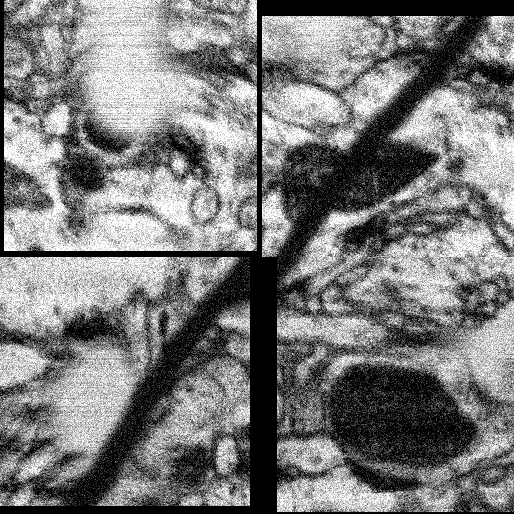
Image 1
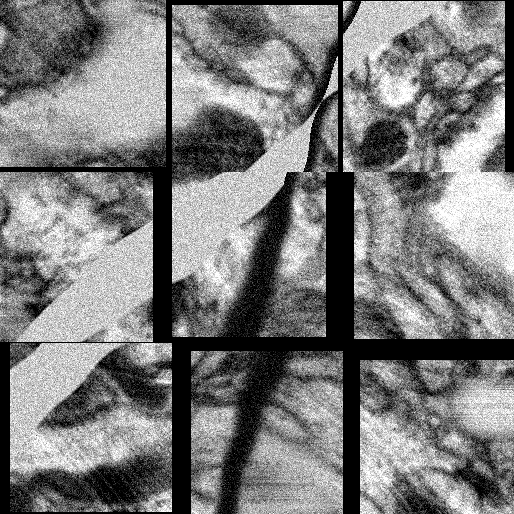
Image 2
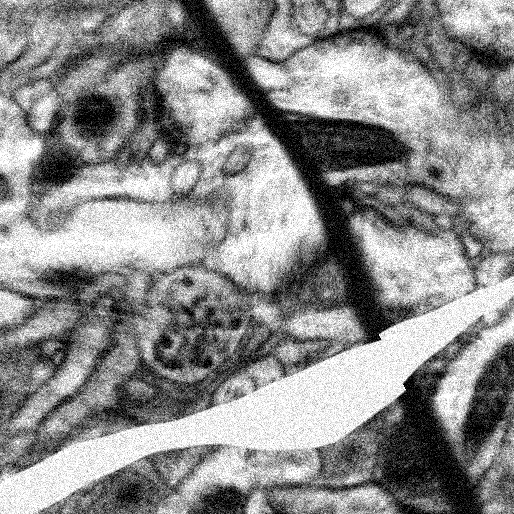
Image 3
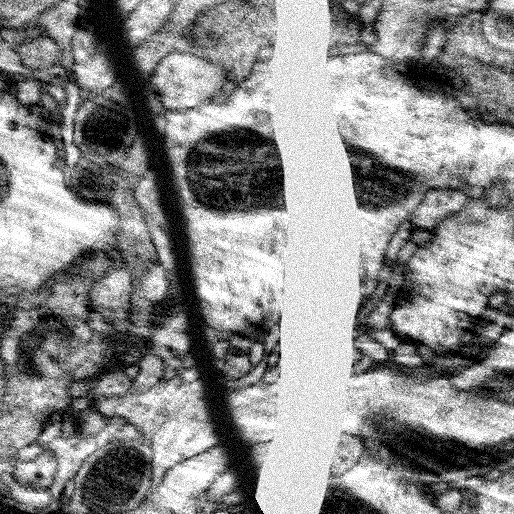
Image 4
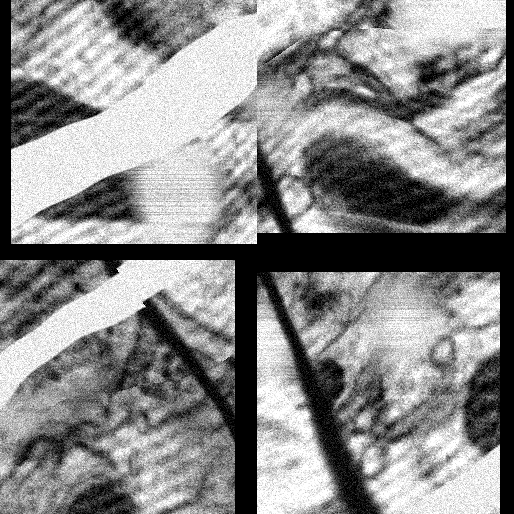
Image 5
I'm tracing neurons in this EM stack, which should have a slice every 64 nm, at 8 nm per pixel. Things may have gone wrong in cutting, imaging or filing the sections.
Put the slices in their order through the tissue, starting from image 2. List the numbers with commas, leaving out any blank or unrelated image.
2, 4, 5, 1, 3

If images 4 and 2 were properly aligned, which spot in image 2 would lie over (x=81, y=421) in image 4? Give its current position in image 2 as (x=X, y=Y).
(x=479, y=485)

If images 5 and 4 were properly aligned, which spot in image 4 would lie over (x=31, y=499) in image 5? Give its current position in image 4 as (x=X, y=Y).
(x=50, y=467)

